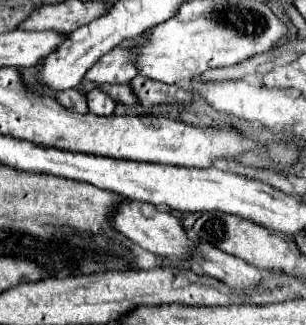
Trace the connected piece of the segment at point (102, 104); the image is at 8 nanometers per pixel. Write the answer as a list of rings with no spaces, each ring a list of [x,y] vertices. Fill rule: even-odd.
[[[93,89],[87,93],[87,103],[89,103],[89,111],[95,115],[113,115],[117,103],[105,95],[101,89]]]

